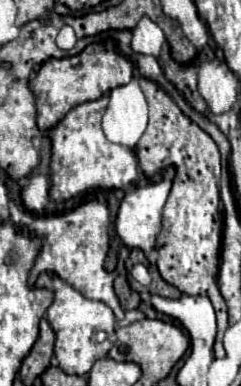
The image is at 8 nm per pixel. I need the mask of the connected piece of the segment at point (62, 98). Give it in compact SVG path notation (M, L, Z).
M112 39L92 43L82 53L74 57L62 57L62 59L48 59L38 69L36 77L30 81L30 89L36 95L36 107L38 107L38 127L50 129L54 123L58 123L72 107L100 99L106 91L126 85L132 79L134 63L116 51L116 43Z

